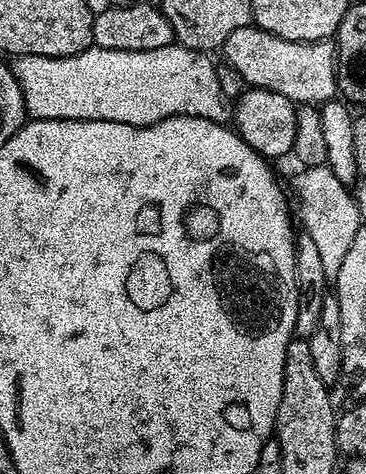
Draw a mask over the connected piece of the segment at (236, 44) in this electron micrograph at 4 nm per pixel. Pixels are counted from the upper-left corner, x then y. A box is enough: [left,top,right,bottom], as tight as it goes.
[220,26,338,106]

